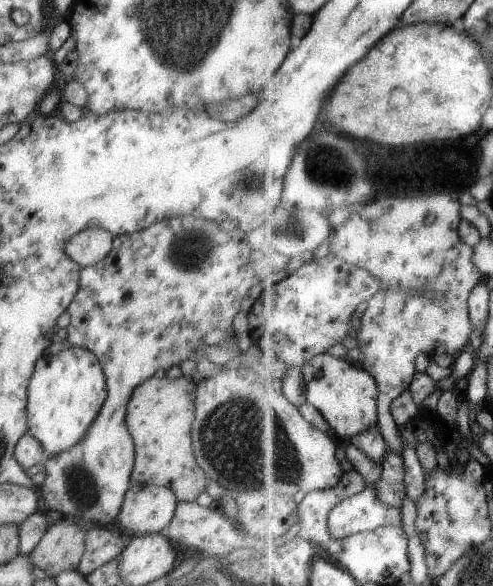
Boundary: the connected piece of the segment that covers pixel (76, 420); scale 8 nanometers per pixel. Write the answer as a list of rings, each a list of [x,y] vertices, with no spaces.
[[[69,341],[53,342],[35,362],[33,375],[28,386],[27,421],[28,432],[41,443],[41,447],[50,457],[55,457],[61,451],[68,451],[85,437],[97,413],[101,411],[107,397],[107,382],[101,363],[89,349],[71,345]]]

